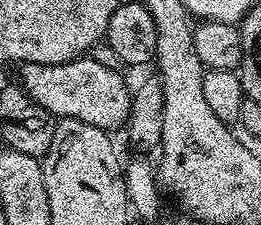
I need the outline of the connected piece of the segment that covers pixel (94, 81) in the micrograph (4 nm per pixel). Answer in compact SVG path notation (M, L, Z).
M91 56L53 66L39 66L33 62L26 62L19 70L19 85L57 119L82 120L82 124L94 124L94 128L102 128L109 132L116 132L119 126L121 129L127 123L128 113L132 110L133 91L130 86L128 90L120 70L106 68L106 64L98 64Z

